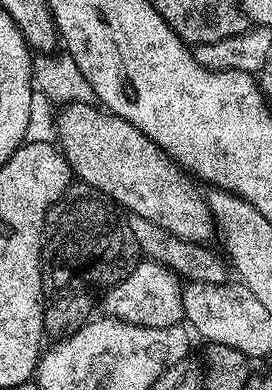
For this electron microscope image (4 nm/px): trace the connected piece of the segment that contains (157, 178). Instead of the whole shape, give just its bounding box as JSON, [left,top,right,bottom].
[58,102,217,244]

